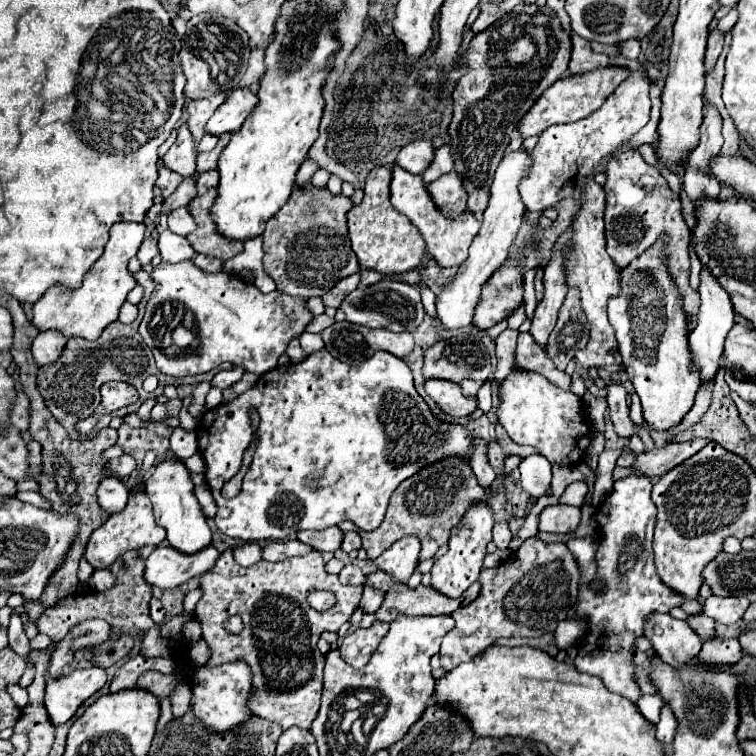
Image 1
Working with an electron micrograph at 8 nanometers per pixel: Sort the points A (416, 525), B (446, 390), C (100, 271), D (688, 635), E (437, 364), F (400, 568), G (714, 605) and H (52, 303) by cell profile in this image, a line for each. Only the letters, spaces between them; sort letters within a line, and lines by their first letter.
A
B
C H
D
E
F
G

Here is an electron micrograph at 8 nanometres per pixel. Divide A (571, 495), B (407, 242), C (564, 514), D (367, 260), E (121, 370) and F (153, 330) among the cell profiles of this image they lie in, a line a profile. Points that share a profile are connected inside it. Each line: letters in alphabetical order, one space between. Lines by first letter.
A
B D
C
E
F

